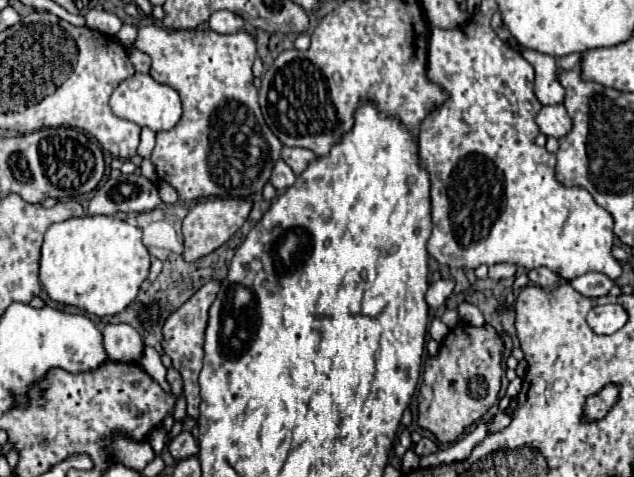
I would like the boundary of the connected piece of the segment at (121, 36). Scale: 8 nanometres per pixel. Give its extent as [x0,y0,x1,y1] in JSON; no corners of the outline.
[116,25,136,47]

